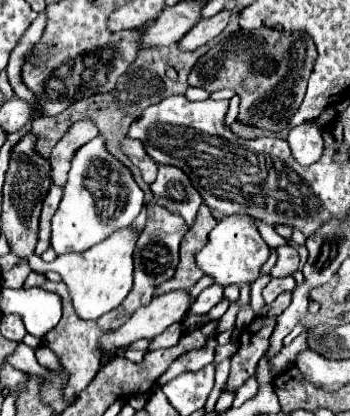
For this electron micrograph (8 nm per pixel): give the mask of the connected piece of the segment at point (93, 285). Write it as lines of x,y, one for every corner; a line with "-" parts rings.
131,226
113,232
101,244
89,248
87,252
71,252
57,256
55,262
45,262
41,256
31,256
29,264
39,272
57,272
63,282
69,286
69,294
73,298
75,312
85,320
95,320
111,310
115,310
123,298
129,294
133,286
133,250
137,244
141,230
133,230

